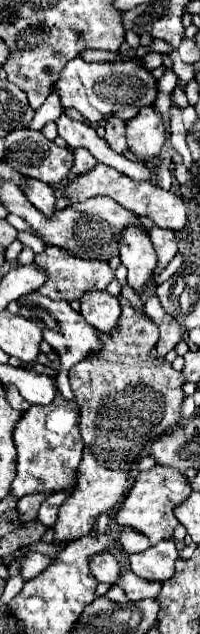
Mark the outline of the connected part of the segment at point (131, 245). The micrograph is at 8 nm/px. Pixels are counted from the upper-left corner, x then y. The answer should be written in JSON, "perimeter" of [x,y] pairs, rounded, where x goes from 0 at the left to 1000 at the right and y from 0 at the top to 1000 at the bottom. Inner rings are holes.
{"perimeter":[[[655,360],[605,372],[605,391],[595,391],[605,416],[645,426],[645,451],[705,467],[715,457],[765,442],[765,426],[785,416],[785,404],[765,394],[755,379],[725,372],[725,366],[685,366],[685,360]]]}

